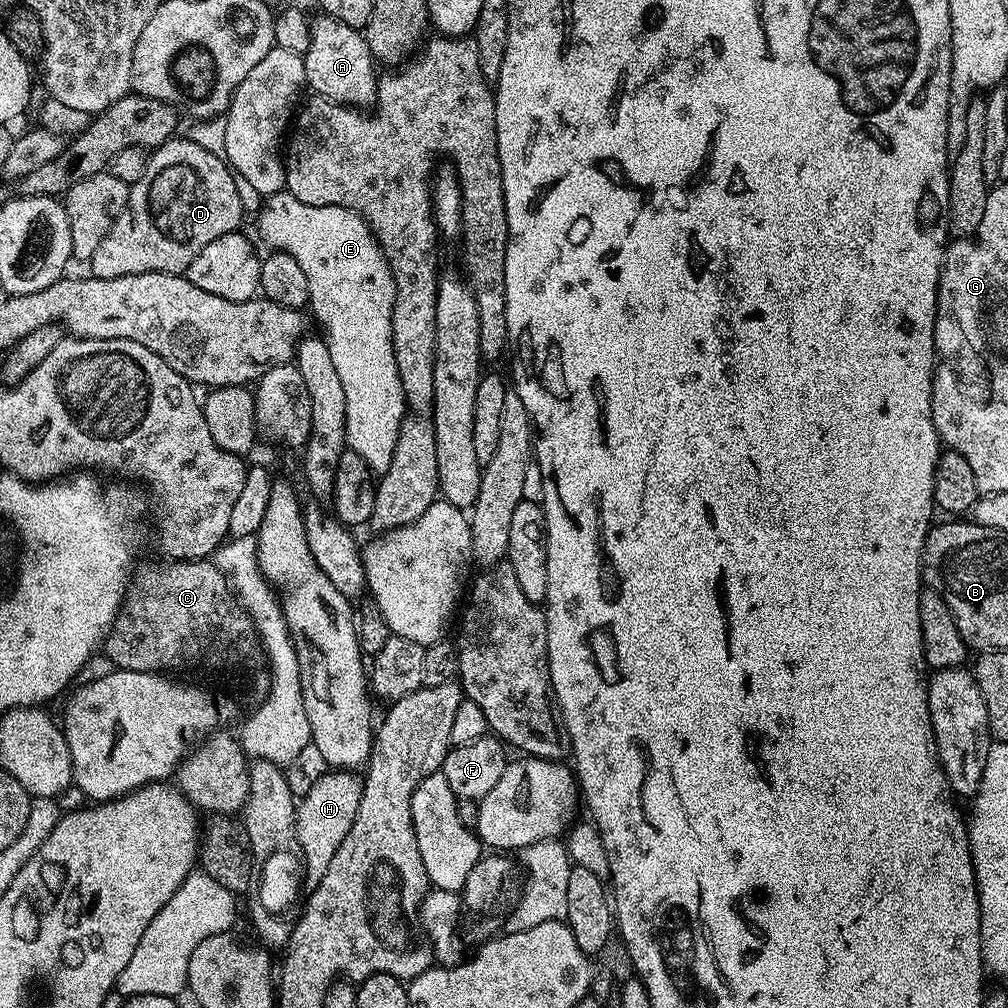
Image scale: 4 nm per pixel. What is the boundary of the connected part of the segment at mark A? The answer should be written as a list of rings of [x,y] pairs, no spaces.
[[[317,15],[311,21],[308,48],[303,54],[304,82],[320,98],[335,100],[349,106],[371,105],[376,98],[378,83],[377,61],[364,40],[361,29],[346,26],[333,16]]]

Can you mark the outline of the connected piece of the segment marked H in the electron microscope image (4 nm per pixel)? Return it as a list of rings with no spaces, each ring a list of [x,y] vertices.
[[[329,772],[311,787],[310,793],[301,797],[297,805],[294,830],[300,846],[298,850],[302,857],[303,872],[306,870],[300,882],[305,895],[318,888],[323,875],[329,869],[331,859],[337,853],[338,846],[350,832],[354,818],[357,817],[363,787],[353,776],[355,775],[350,772]]]

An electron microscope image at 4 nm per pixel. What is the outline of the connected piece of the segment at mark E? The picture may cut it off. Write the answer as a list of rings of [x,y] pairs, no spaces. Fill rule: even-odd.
[[[286,190],[275,192],[274,195],[267,197],[263,201],[264,204],[260,208],[260,213],[256,216],[256,228],[260,231],[260,236],[269,245],[269,249],[277,252],[285,252],[290,254],[290,258],[294,258],[298,262],[298,266],[302,266],[302,270],[306,273],[306,278],[310,282],[310,294],[308,295],[308,304],[312,312],[316,315],[318,323],[324,327],[323,335],[328,341],[328,349],[330,350],[330,359],[334,362],[334,366],[338,370],[338,378],[342,381],[342,391],[346,394],[346,444],[351,451],[360,455],[364,463],[368,465],[373,473],[383,474],[387,471],[392,462],[394,448],[398,442],[400,434],[400,424],[403,423],[406,415],[406,401],[404,398],[404,390],[400,381],[400,374],[396,359],[394,358],[394,346],[392,345],[392,311],[394,310],[394,298],[396,297],[396,283],[392,277],[390,266],[386,262],[384,252],[380,248],[380,244],[376,241],[376,236],[372,232],[372,227],[364,221],[356,212],[351,212],[348,208],[342,207],[340,204],[331,204],[330,206],[310,206],[304,204],[298,198],[294,198]]]

